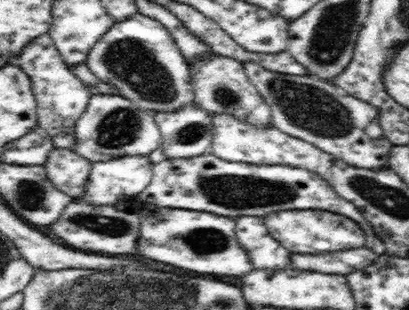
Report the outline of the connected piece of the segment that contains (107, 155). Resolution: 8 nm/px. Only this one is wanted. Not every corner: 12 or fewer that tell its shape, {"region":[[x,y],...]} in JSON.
{"region":[[94,92],[75,123],[75,152],[93,162],[149,157],[154,113]]}

